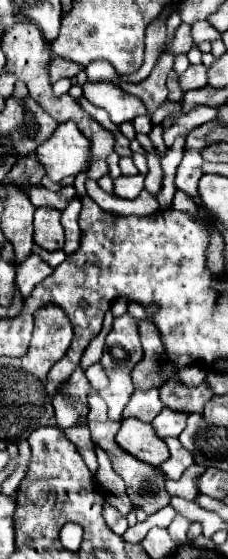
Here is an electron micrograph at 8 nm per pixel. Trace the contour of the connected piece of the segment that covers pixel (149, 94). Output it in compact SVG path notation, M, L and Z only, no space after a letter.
M163 52L149 77L141 85L127 83L121 89L139 97L139 99L143 99L147 115L153 115L153 111L159 105L163 105L163 102L167 99L168 89L165 85L169 73L173 70L173 64L174 56L171 53Z

